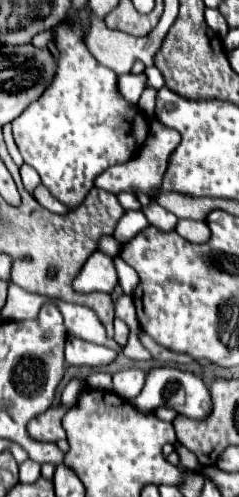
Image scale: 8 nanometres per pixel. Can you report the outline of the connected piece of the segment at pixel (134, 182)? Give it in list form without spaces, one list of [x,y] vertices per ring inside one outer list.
[[[153,121],[151,131],[149,131],[149,139],[143,143],[137,159],[129,159],[129,163],[119,163],[119,165],[109,167],[105,173],[101,173],[95,179],[95,185],[105,191],[111,191],[111,193],[141,189],[145,195],[151,195],[151,189],[159,187],[161,177],[167,169],[167,159],[173,153],[173,149],[179,145],[179,141],[181,141],[181,135],[175,129],[169,129],[169,127],[161,125],[159,121]]]

